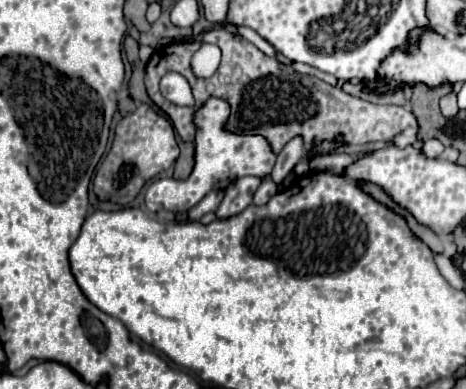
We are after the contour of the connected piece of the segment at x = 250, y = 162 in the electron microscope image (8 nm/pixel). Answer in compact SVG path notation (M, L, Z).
M218 97L206 99L198 111L194 111L194 127L196 127L196 153L194 153L194 169L188 179L158 179L154 181L146 191L146 207L150 211L188 211L194 207L208 191L216 189L220 183L228 181L234 183L234 179L246 177L246 175L258 175L264 177L272 171L276 153L272 151L268 139L262 139L262 135L234 135L232 131L226 131L226 123L230 119L230 103Z

